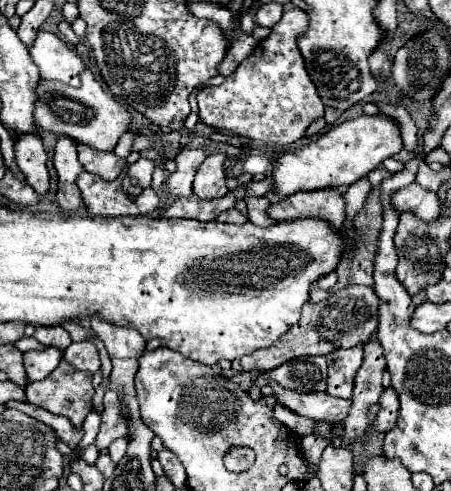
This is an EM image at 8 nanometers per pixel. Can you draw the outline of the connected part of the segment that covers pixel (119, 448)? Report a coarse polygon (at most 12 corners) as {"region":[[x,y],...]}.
{"region":[[128,437],[116,439],[108,447],[114,463],[124,457]]}

